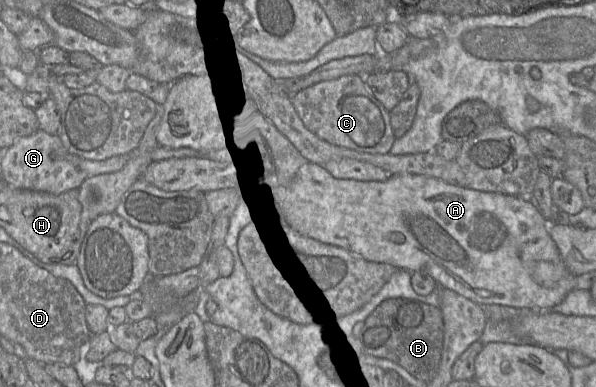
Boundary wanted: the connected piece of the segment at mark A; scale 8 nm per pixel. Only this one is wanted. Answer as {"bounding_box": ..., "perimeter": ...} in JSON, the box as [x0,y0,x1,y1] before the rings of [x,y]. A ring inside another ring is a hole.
{"bounding_box":[280,162,575,310],"perimeter":[[[307,162],[304,164],[293,183],[280,195],[280,205],[293,224],[308,236],[323,243],[334,245],[349,253],[372,262],[387,263],[409,272],[425,271],[437,282],[439,287],[455,291],[479,305],[502,305],[517,309],[550,310],[561,303],[569,292],[575,289],[575,278],[566,267],[559,250],[549,234],[549,223],[528,197],[519,197],[496,192],[485,192],[460,187],[442,179],[418,175],[392,175],[386,181],[358,181],[338,179],[324,167]],[[287,206],[294,206],[294,213],[287,213]]]}

